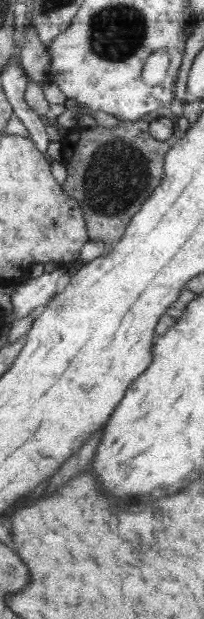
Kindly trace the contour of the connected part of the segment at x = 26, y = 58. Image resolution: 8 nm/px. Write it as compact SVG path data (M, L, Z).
M28 21L24 46L17 50L18 63L26 72L27 77L36 84L44 85L49 80L51 66L49 49L40 41L32 22Z

